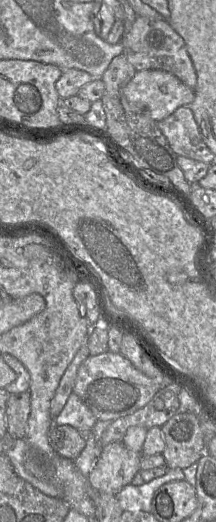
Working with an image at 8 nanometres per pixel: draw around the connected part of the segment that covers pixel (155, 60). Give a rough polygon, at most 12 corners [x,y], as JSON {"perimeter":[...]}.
{"perimeter":[[137,16],[123,54],[191,89],[197,76],[183,38],[165,19]]}

